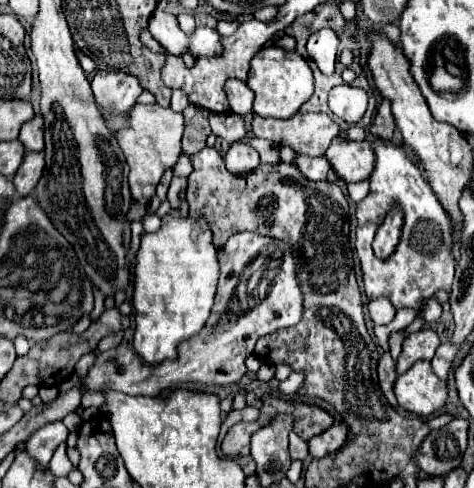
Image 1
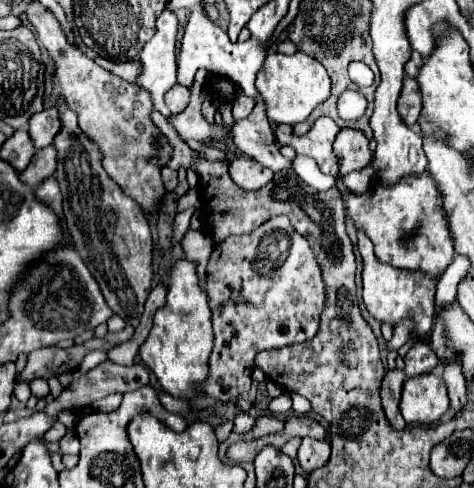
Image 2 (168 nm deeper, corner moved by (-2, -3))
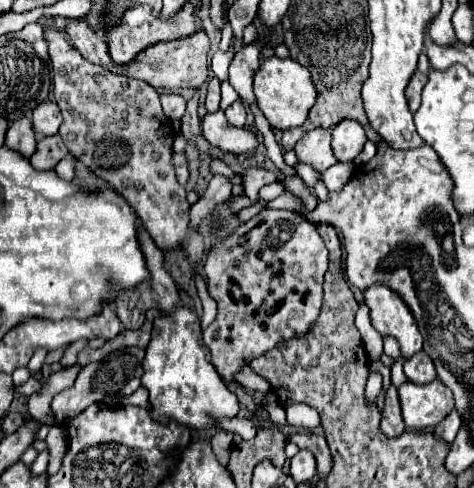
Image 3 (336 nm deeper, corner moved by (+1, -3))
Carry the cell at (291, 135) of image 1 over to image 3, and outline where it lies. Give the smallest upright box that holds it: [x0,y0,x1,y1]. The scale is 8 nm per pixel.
[294,127,338,173]

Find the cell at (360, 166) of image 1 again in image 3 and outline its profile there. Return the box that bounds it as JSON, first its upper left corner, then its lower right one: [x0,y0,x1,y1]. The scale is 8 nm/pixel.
[332,119,366,163]

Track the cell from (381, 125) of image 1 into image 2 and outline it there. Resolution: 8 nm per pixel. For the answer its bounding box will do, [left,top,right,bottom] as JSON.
[397,77,423,129]

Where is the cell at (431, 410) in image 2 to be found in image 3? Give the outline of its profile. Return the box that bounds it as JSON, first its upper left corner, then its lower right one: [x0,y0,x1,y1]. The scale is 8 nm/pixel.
[398,377,454,431]

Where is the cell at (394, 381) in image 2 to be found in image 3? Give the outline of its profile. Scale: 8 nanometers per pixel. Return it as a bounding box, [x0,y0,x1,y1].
[380,385,406,437]

